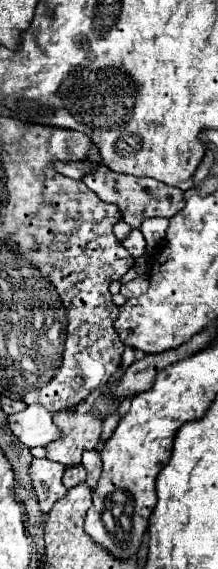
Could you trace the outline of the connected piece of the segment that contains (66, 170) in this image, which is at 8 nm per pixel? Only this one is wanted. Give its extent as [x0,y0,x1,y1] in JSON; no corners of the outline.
[53,160,93,180]

